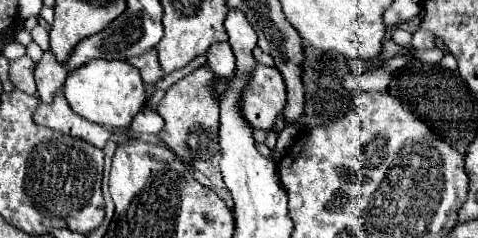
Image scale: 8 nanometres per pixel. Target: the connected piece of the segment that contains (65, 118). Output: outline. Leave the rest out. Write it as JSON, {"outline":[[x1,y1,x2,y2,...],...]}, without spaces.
{"outline":[[57,94,57,98,53,100,51,106,43,106,43,102,41,102,41,106,37,108,37,114,35,114,35,122,39,126,47,126,61,134,91,142,95,148,103,148,107,138,111,136,109,130,103,128,101,124,89,122,89,120,81,118,79,114,75,114,69,108,63,94]]}

